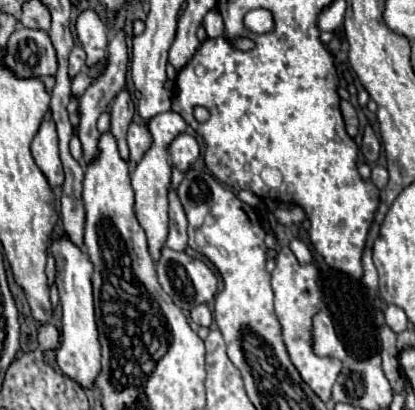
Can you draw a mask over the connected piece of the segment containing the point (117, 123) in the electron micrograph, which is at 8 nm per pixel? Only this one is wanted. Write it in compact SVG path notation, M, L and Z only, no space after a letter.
M122 89L112 107L110 107L110 115L112 115L112 137L116 139L118 143L118 151L120 151L120 157L124 161L128 161L128 145L126 145L126 131L128 131L128 125L134 117L134 103L132 103L132 97L126 89Z

